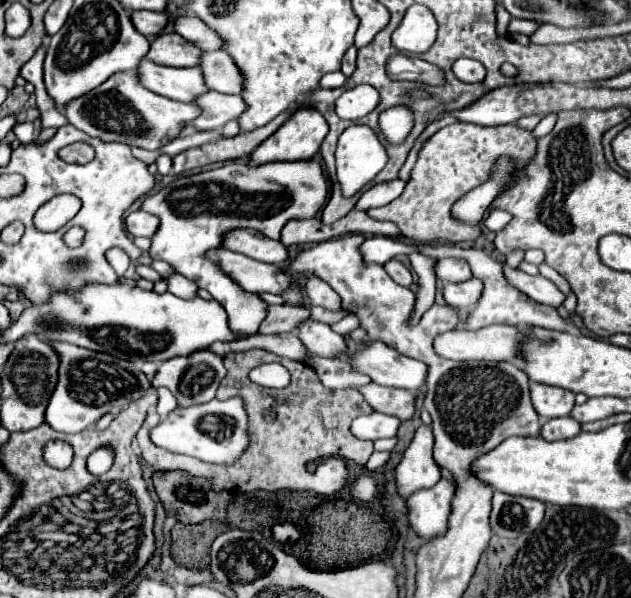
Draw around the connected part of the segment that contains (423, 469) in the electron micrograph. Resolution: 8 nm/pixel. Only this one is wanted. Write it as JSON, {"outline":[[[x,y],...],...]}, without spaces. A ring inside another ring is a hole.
{"outline":[[[420,426],[400,464],[396,466],[396,486],[402,498],[408,498],[414,490],[430,488],[440,480],[440,468],[432,458],[432,448],[432,428]]]}

